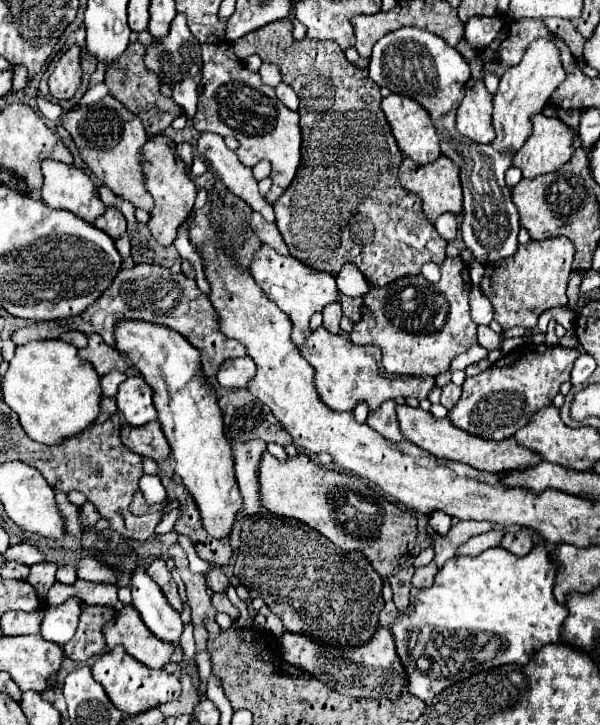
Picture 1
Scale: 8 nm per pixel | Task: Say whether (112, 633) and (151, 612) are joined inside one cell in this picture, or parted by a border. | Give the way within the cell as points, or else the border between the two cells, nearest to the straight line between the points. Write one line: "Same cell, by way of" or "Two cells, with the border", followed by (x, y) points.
Two cells, with the border (131, 605), (134, 605), (134, 608), (140, 613), (144, 624), (159, 639), (178, 646)

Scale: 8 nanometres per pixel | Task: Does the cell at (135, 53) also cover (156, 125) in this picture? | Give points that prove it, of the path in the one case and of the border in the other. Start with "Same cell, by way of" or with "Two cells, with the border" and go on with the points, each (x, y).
Same cell, by way of (135, 93)

